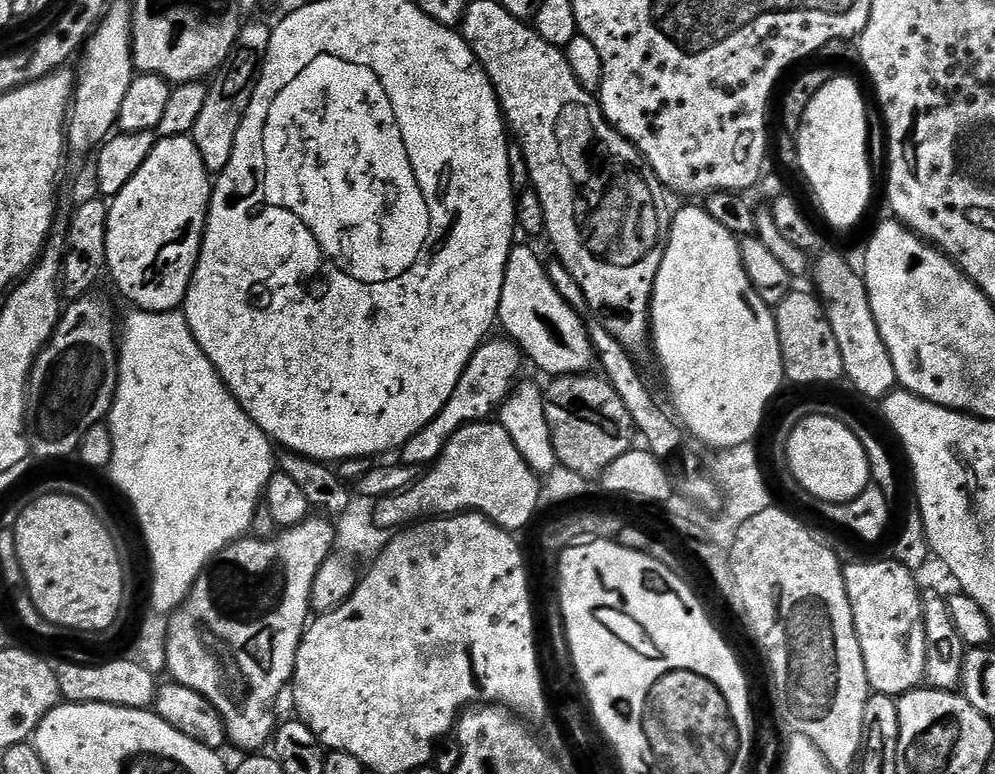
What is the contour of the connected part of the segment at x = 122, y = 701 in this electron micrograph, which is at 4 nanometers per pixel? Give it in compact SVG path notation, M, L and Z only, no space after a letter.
M135 658L129 660L108 660L105 664L92 665L92 662L80 662L84 664L64 664L56 668L56 677L60 687L61 697L69 704L120 704L123 708L151 709L156 703L156 689L158 676L146 670Z

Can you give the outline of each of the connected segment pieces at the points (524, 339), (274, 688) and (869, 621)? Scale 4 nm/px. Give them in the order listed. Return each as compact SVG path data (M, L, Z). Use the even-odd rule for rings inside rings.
M517 243L513 247L512 253L508 255L498 324L501 329L504 327L503 335L507 339L513 340L531 363L533 360L542 371L549 372L549 377L587 373L591 369L588 367L597 359L588 336L585 317L572 309L566 300L558 294L548 277L545 261L540 261L539 254L524 244Z
M309 518L303 520L296 528L286 528L277 531L275 536L270 537L269 540L258 540L255 538L241 538L235 540L229 548L225 548L218 557L218 562L213 563L202 575L200 575L192 584L192 588L188 591L188 597L184 599L184 603L171 613L168 621L168 641L166 642L166 662L167 662L167 675L171 677L175 683L182 686L190 686L190 690L198 690L198 694L202 694L202 698L206 698L213 706L215 706L219 712L221 718L224 720L224 728L228 732L228 738L231 747L241 748L244 754L256 754L261 750L269 747L270 741L273 739L274 733L278 727L278 719L276 720L276 703L280 700L280 695L283 694L284 688L289 687L292 671L296 668L296 655L298 654L298 646L302 642L305 631L310 623L310 605L308 599L312 593L312 587L314 586L314 574L318 574L318 570L322 566L322 562L327 560L329 556L333 555L334 545L336 543L336 525L329 522L324 518ZM234 662L240 666L240 670L244 672L246 680L250 682L250 694L248 694L248 702L240 714L240 690L234 688L236 686L236 680L234 680L234 674L238 674L238 670L234 672ZM252 680L260 680L260 684L252 684ZM236 696L236 706L238 710L232 714L232 706L230 704L230 698ZM224 708L228 708L230 714L221 712Z
M895 558L872 560L869 564L845 563L843 570L869 689L899 698L921 687L926 674L926 630L922 592L916 589L917 577Z

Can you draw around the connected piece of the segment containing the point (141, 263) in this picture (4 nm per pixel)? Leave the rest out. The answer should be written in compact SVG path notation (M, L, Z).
M185 134L157 139L138 174L122 186L117 196L111 197L106 226L106 272L109 277L112 275L117 290L132 303L133 309L141 312L174 312L183 305L200 257L213 187L213 177L202 162L202 154L198 154L198 146L194 146L191 135Z

